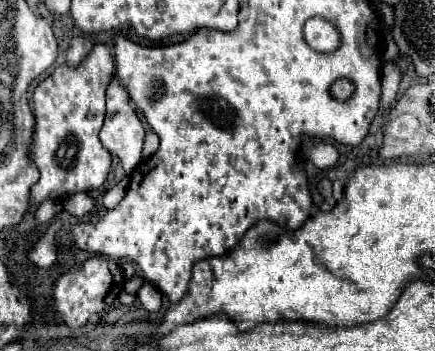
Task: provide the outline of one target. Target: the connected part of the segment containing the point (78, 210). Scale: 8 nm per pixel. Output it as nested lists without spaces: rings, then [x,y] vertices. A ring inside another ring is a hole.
[[[75,194],[65,200],[65,210],[73,216],[85,216],[95,206],[95,200],[89,194]]]

